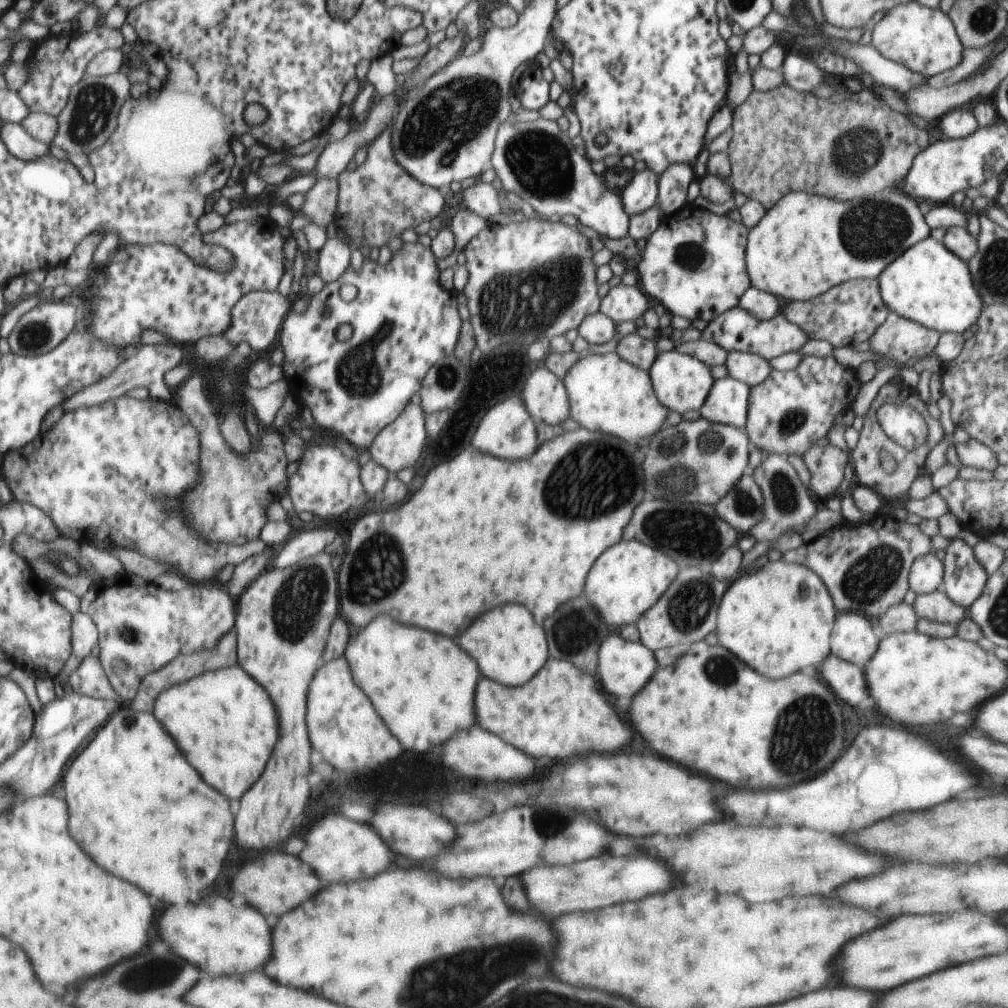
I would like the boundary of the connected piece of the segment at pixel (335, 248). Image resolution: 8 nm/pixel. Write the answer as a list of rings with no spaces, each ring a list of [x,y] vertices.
[[[337,237],[329,238],[318,251],[318,275],[325,283],[339,280],[349,268],[351,249]]]

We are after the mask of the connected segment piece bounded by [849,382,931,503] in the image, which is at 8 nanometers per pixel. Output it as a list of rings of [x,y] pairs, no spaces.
[[[885,383],[880,386],[875,397],[869,405],[869,409],[862,416],[861,430],[858,432],[858,441],[855,448],[849,452],[849,460],[853,464],[854,484],[866,486],[873,489],[884,501],[895,503],[895,498],[903,498],[909,490],[909,484],[915,480],[915,476],[919,474],[919,470],[923,470],[923,462],[927,452],[931,450],[931,446],[925,446],[925,442],[920,442],[916,450],[905,450],[893,441],[880,427],[879,421],[876,419],[876,412],[880,406],[885,403],[900,404],[901,398],[909,396],[907,386],[901,383],[889,384]]]

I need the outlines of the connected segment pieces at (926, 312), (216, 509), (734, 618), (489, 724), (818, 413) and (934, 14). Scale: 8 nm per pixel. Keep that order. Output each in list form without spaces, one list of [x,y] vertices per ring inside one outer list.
[[[930,237],[913,244],[901,256],[897,256],[892,263],[884,267],[884,271],[875,280],[879,281],[880,297],[888,312],[896,312],[897,316],[917,321],[917,324],[936,330],[938,333],[961,334],[969,326],[976,324],[983,313],[984,304],[975,285],[972,284],[968,263],[961,260],[956,253],[949,252],[944,244]]]
[[[197,371],[180,386],[173,401],[188,414],[192,424],[201,432],[201,468],[205,468],[205,480],[197,484],[197,492],[188,496],[185,512],[189,512],[189,526],[201,532],[209,542],[221,542],[243,546],[259,539],[267,518],[269,504],[289,490],[289,459],[285,452],[284,436],[272,427],[256,442],[247,456],[237,454],[221,432],[220,413],[208,391],[207,379]]]
[[[778,559],[759,568],[748,568],[730,583],[724,598],[720,600],[714,633],[716,644],[744,661],[753,672],[769,679],[781,679],[825,660],[825,656],[829,654],[827,638],[831,628],[835,628],[835,622],[835,608],[819,576],[805,565]]]
[[[549,658],[527,683],[518,687],[508,687],[497,681],[481,677],[481,684],[477,684],[477,722],[481,730],[487,730],[491,734],[509,742],[513,748],[519,748],[521,752],[531,754],[533,758],[545,758],[545,760],[565,760],[581,754],[611,754],[623,748],[631,740],[631,728],[625,720],[619,718],[619,714],[611,708],[605,694],[601,692],[601,686],[591,676],[581,676],[583,672],[575,668],[567,660],[555,660]]]
[[[805,355],[798,365],[788,371],[772,371],[761,384],[753,386],[753,404],[749,404],[749,424],[745,424],[745,432],[749,433],[749,442],[762,450],[787,455],[805,452],[811,444],[825,438],[831,428],[833,416],[843,408],[849,406],[851,390],[857,391],[858,381],[849,382],[847,370],[843,370],[833,357],[817,357]]]
[[[917,1],[889,8],[871,28],[869,44],[887,60],[906,66],[921,76],[939,75],[961,62],[963,42],[957,36],[951,18],[940,9],[921,5]]]

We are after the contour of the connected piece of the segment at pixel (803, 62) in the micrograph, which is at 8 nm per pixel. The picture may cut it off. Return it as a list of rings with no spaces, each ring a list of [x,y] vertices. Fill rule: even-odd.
[[[803,52],[785,55],[779,72],[783,76],[783,84],[799,92],[821,86],[830,76],[829,73],[821,72],[821,69],[817,68],[817,65],[813,64]]]

